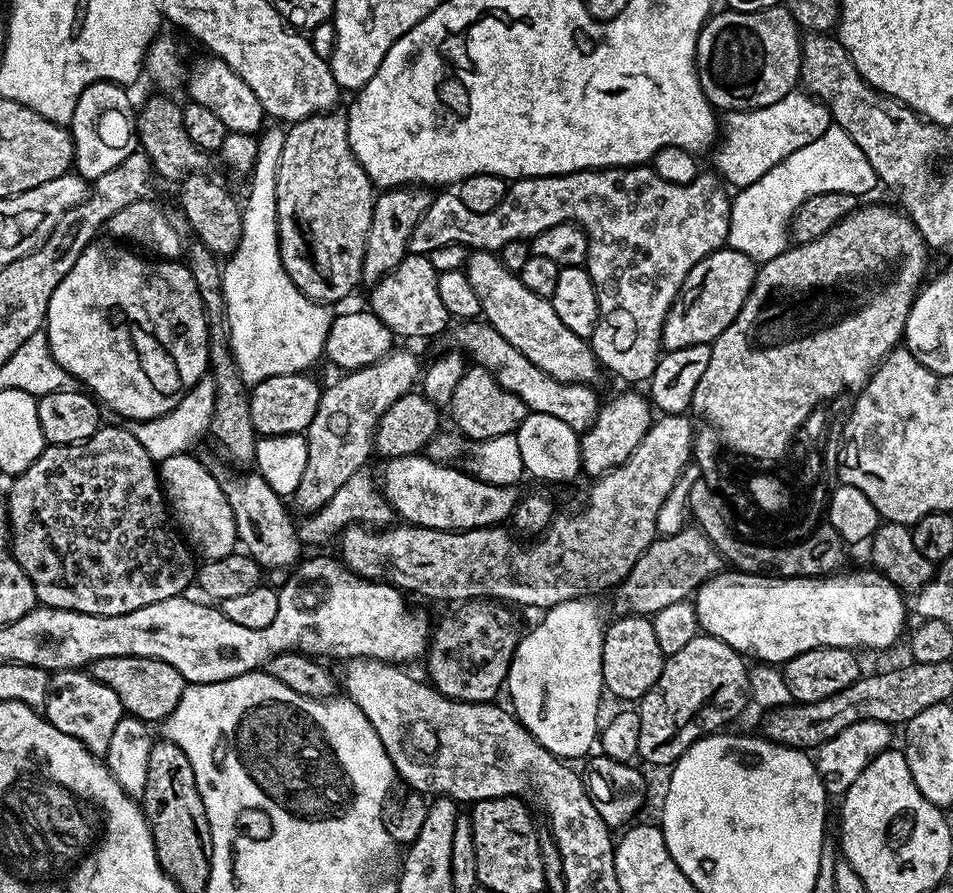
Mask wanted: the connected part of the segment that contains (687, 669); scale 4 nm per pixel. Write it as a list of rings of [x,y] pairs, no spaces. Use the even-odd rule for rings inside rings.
[[[698,634],[682,650],[671,653],[665,659],[664,669],[654,682],[652,689],[638,701],[641,718],[641,730],[638,739],[638,756],[648,764],[665,764],[671,766],[682,753],[703,736],[721,731],[723,724],[728,724],[744,707],[749,707],[750,693],[748,690],[749,669],[744,668],[745,657],[736,652],[717,636]]]

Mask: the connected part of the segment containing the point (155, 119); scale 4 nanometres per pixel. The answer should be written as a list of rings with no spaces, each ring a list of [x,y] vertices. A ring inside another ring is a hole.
[[[155,94],[144,105],[139,105],[138,115],[134,120],[134,136],[138,141],[139,151],[147,154],[152,164],[152,171],[157,177],[165,176],[168,180],[179,182],[185,176],[199,173],[210,160],[209,153],[202,152],[184,130],[184,115],[181,105],[175,104],[172,98],[162,94]]]

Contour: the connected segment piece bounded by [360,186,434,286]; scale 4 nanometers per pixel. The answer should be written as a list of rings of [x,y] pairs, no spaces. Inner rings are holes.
[[[401,186],[381,191],[375,197],[372,206],[370,228],[366,234],[366,246],[360,270],[360,284],[374,286],[387,272],[392,272],[399,266],[404,257],[409,255],[408,239],[422,214],[432,204],[433,193],[424,186]]]

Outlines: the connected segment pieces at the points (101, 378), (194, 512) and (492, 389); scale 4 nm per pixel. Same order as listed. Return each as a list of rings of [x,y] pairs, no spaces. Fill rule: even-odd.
[[[107,243],[89,244],[66,278],[58,282],[46,321],[49,350],[58,366],[78,380],[105,409],[125,416],[128,422],[159,421],[209,371],[208,322],[202,298],[187,263],[149,258],[131,247]]]
[[[176,455],[159,461],[158,475],[166,503],[187,543],[197,553],[200,551],[204,560],[226,558],[238,544],[232,507],[224,493],[224,485],[212,477],[209,465],[199,464],[190,455]]]
[[[479,366],[469,367],[454,386],[450,405],[455,431],[469,441],[489,440],[502,434],[515,433],[518,425],[528,417],[528,407],[510,390],[506,390],[492,375]]]

